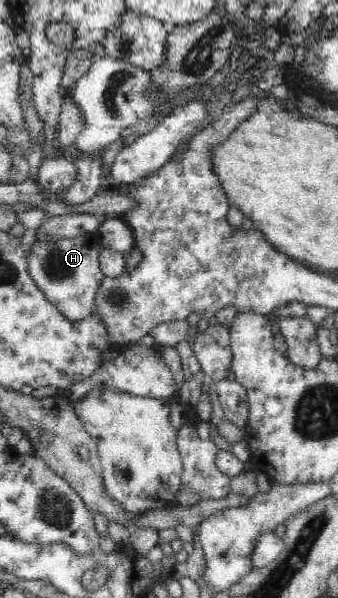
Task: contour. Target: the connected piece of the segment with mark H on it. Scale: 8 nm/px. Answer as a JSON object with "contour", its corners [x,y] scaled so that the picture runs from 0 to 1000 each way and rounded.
{"contour":[[[290,383],[243,395],[178,401],[121,401],[109,391],[101,408],[77,418],[89,465],[133,492],[139,503],[216,538],[260,532],[284,518],[284,492],[308,468],[293,445],[308,415],[296,398],[299,390]]]}

